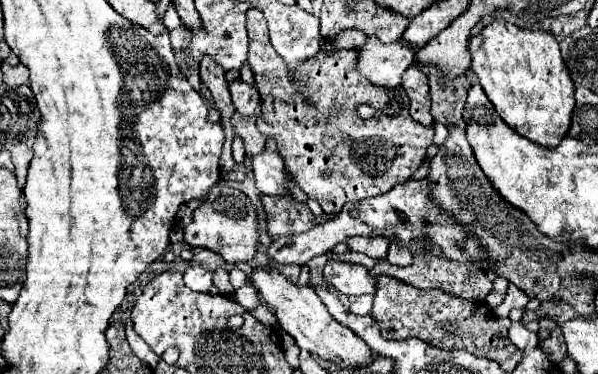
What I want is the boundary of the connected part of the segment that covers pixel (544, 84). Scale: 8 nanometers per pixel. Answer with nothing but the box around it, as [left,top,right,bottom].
[469,19,575,147]

